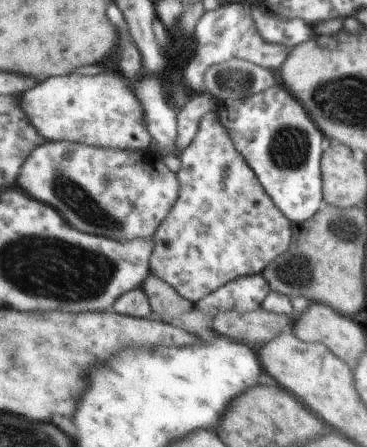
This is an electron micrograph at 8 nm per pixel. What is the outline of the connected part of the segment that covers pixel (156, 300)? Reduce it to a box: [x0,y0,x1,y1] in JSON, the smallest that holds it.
[143,273,194,312]

